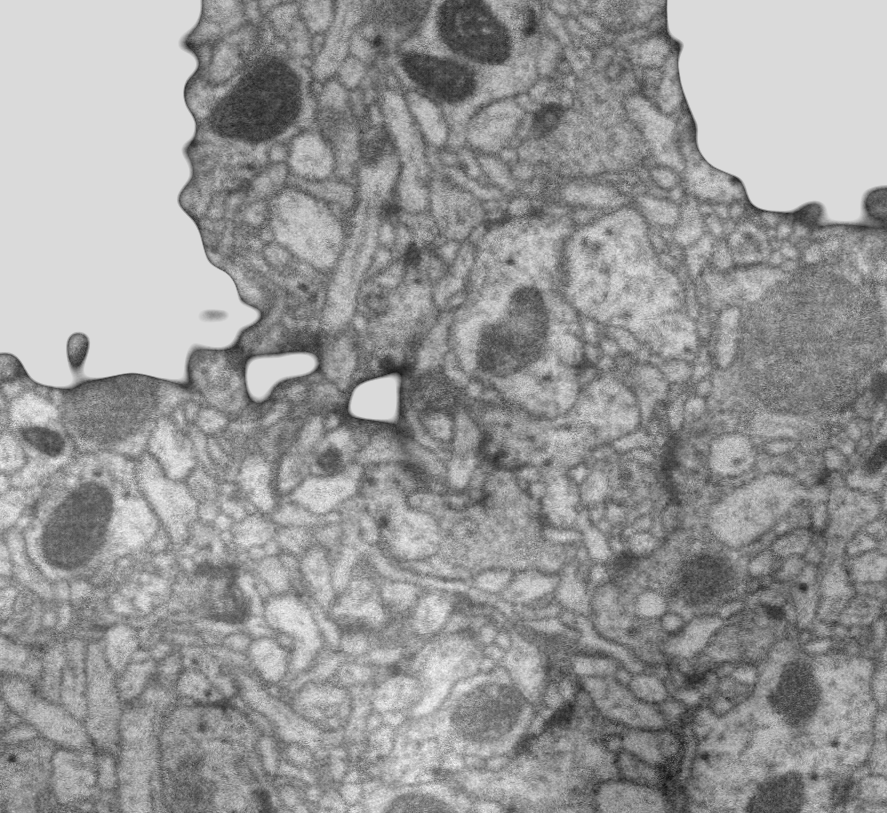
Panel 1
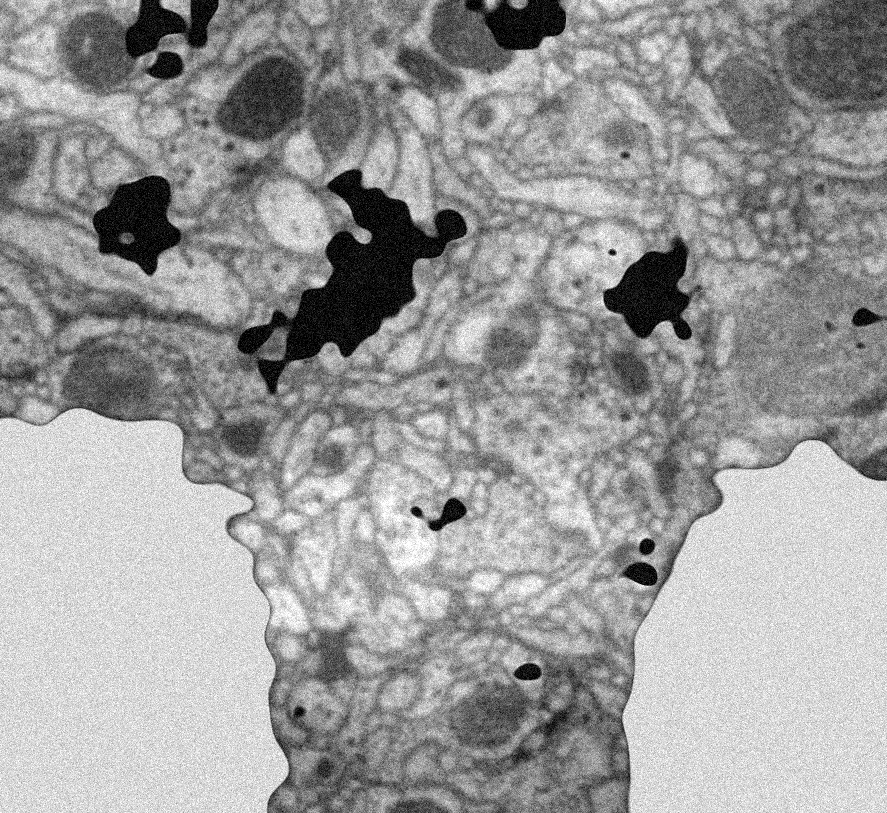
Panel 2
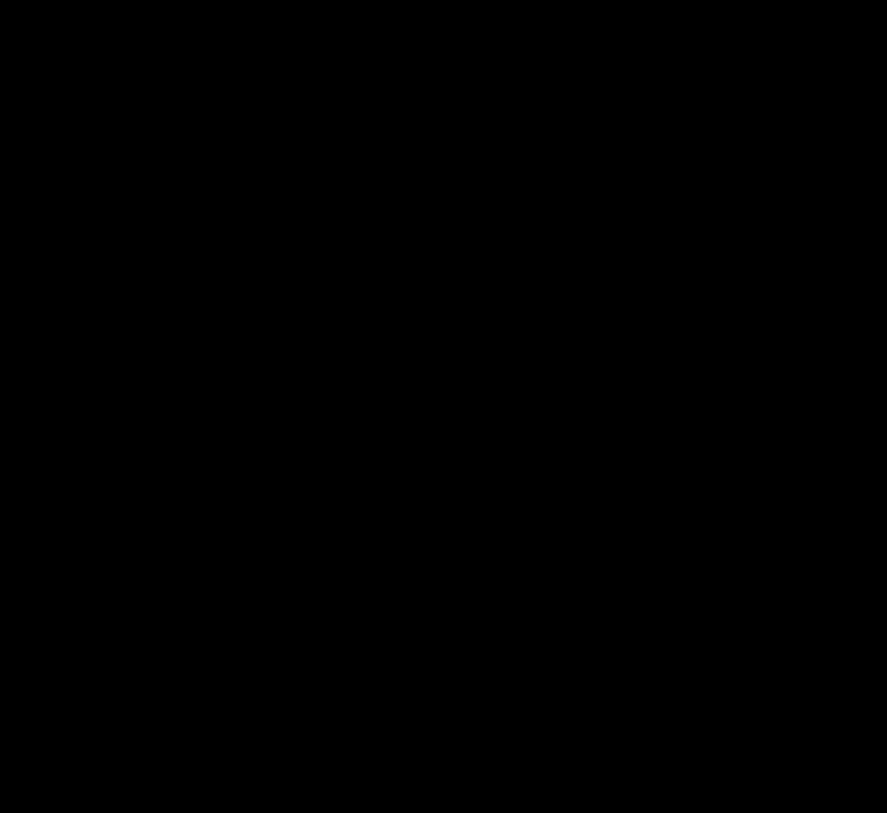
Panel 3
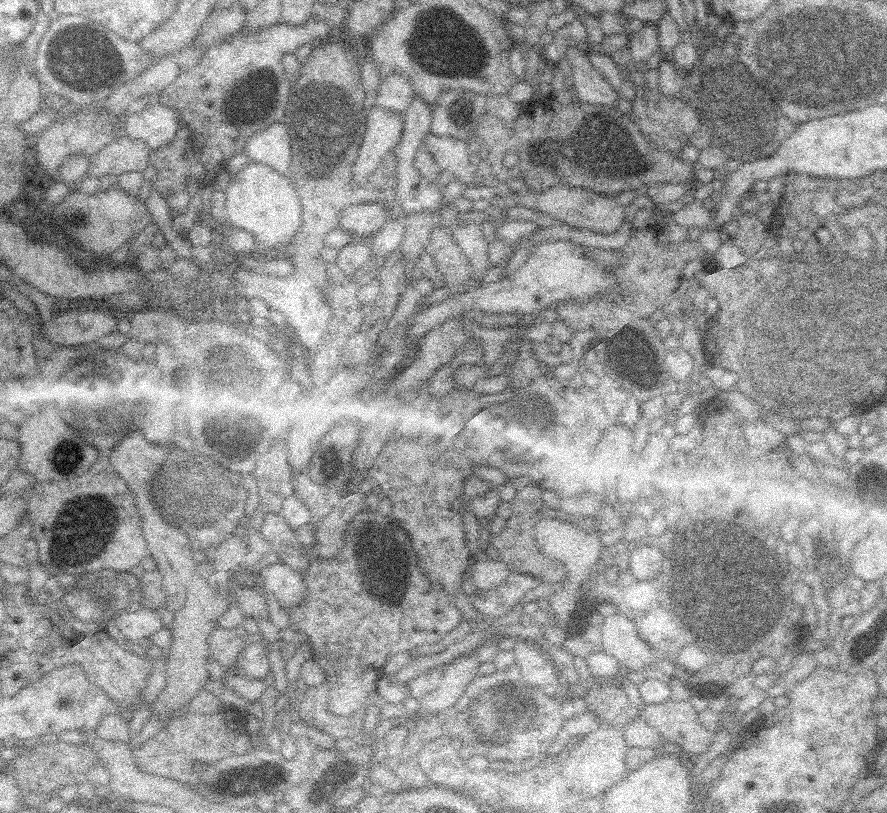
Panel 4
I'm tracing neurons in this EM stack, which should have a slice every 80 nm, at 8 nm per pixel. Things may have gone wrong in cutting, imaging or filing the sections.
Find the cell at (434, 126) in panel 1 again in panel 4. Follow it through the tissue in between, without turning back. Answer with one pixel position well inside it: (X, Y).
(395, 93)

